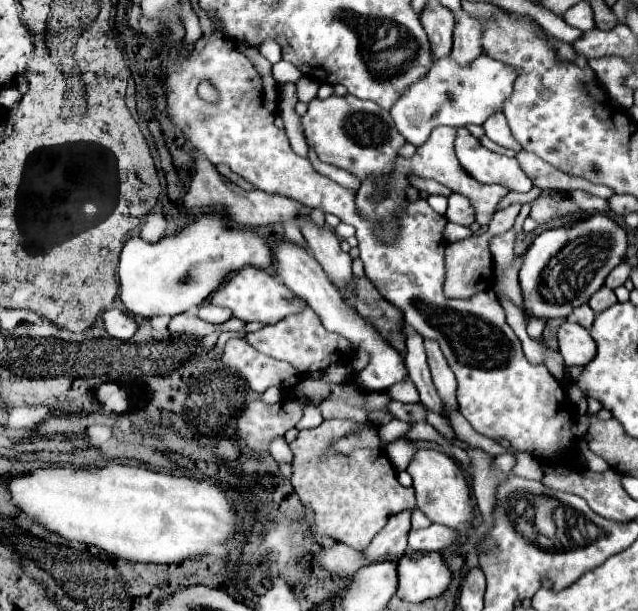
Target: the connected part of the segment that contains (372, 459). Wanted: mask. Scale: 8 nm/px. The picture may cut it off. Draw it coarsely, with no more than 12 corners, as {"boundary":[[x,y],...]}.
{"boundary":[[358,429],[300,431],[292,485],[320,533],[362,551],[414,489],[380,449],[324,455]]}

